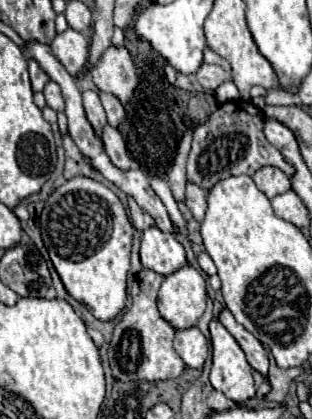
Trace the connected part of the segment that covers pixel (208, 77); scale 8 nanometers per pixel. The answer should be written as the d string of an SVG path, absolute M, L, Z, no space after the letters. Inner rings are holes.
M204 63L198 73L196 73L198 83L206 89L206 91L216 91L224 81L230 79L230 73L226 73L220 65L208 65Z

